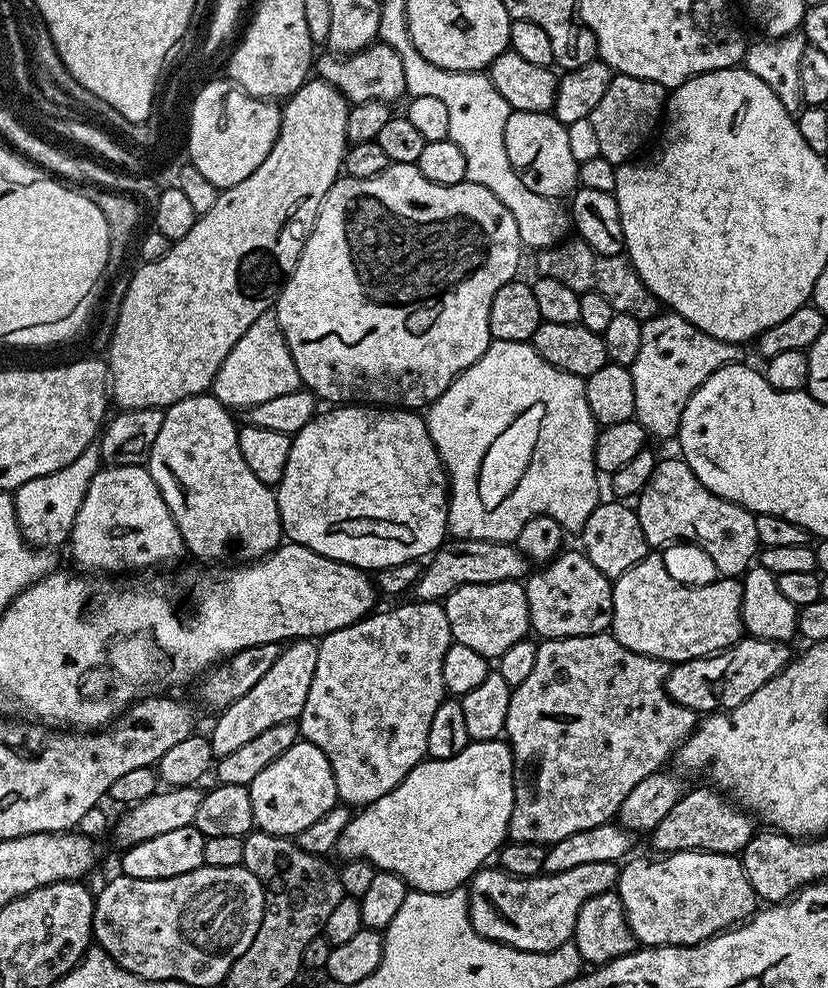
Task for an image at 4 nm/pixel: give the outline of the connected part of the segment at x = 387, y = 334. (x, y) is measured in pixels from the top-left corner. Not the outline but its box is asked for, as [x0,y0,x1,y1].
[274,163,522,410]

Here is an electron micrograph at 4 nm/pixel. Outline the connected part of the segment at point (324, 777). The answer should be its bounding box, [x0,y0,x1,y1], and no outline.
[247,738,338,838]

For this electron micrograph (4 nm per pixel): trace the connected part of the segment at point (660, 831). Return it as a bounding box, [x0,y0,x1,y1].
[650,787,754,856]

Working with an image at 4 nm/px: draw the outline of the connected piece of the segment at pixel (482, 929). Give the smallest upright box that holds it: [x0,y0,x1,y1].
[467,862,620,952]

